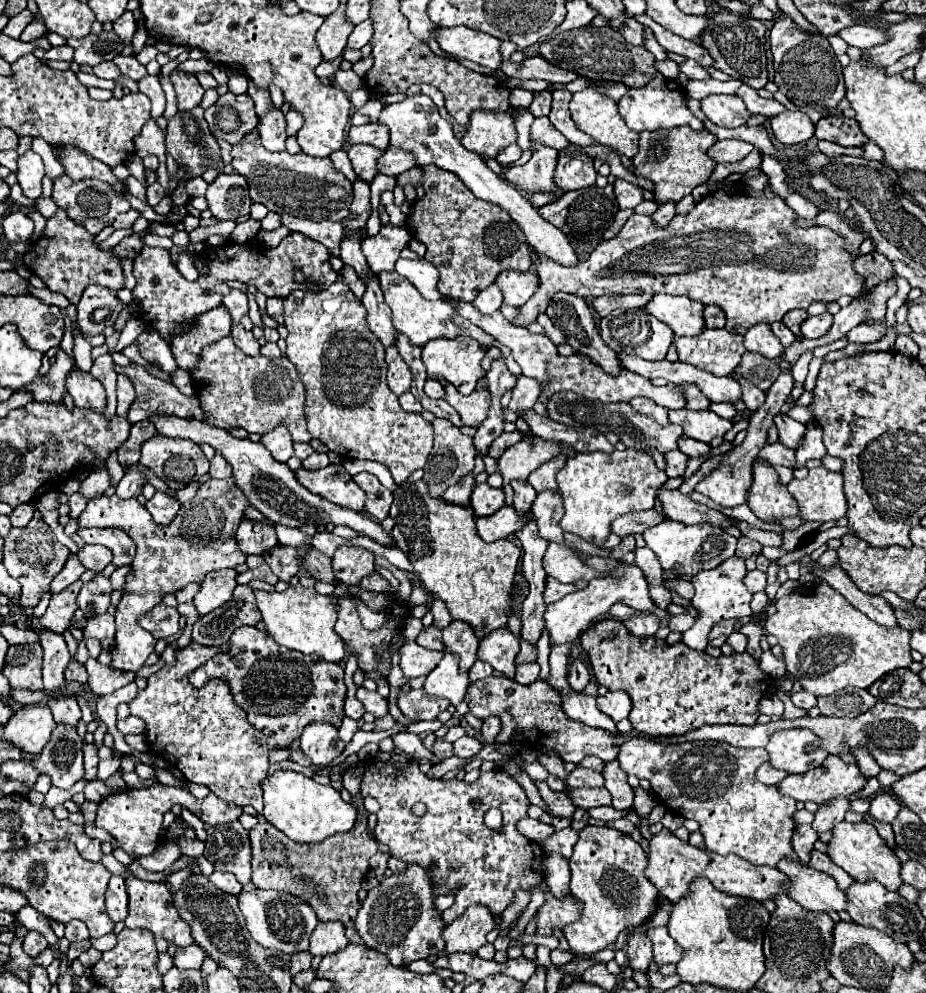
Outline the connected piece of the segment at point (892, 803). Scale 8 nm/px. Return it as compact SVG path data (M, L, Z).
M882 792L882 796L878 794L876 798L872 798L868 814L874 820L878 820L878 822L892 822L896 818L896 814L898 814L900 808L902 806L900 806L900 802L894 796L890 796L888 792Z

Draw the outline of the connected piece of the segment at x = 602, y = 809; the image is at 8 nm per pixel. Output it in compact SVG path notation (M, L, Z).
M598 806L598 808L588 808L586 810L588 816L596 818L596 820L604 820L604 822L610 822L610 820L616 820L616 818L622 818L624 812L612 808L612 806Z

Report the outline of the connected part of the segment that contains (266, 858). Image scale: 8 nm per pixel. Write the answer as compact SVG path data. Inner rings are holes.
M358 814L354 828L346 834L330 836L318 844L298 844L288 840L272 824L260 822L250 830L252 844L252 882L260 890L278 890L302 898L316 912L318 920L338 920L346 926L346 936L352 944L364 946L362 938L354 930L354 920L360 910L358 890L362 888L362 878L370 870L368 860L378 852L378 842L368 838L366 818Z

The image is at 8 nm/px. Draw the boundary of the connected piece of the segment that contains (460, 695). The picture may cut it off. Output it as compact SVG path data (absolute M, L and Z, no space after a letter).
M444 652L444 658L440 660L440 664L426 676L424 694L446 698L456 706L464 700L468 684L470 684L468 676L458 672L458 656Z

